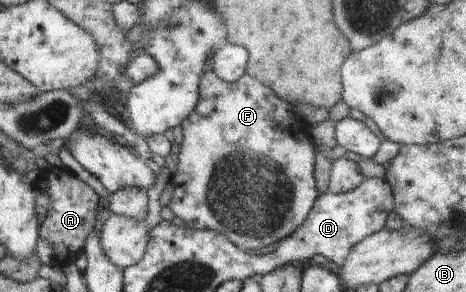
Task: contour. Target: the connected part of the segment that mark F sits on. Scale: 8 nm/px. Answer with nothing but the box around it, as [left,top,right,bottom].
[168,68,319,250]

